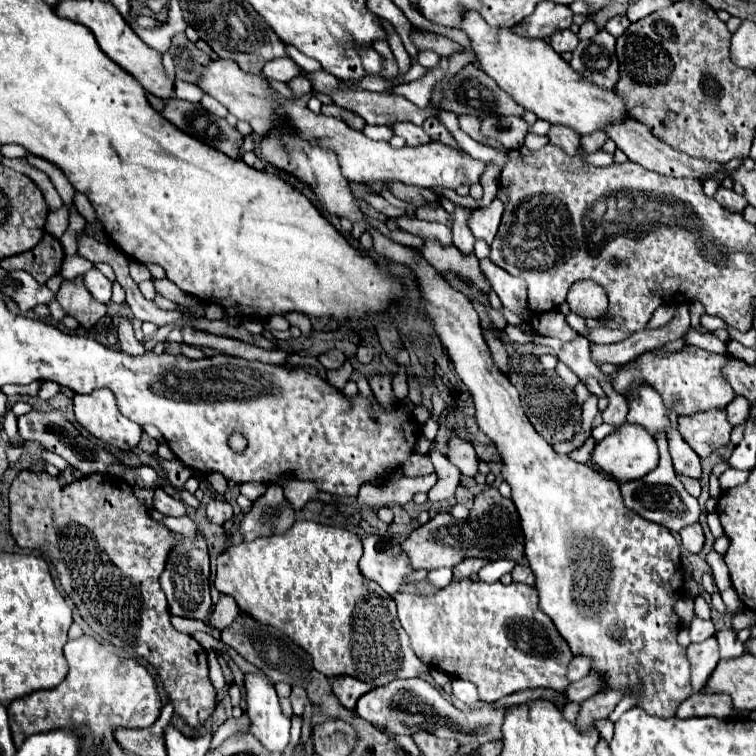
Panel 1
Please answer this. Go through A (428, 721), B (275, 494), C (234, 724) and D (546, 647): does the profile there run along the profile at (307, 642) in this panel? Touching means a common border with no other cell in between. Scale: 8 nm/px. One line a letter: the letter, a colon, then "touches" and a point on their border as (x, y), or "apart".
A: touches (397, 679)
B: touches (267, 536)
C: apart
D: touches (407, 635)

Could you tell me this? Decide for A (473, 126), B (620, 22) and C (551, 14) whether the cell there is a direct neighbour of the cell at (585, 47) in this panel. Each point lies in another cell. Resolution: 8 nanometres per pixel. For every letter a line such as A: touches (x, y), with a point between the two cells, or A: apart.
A: apart
B: touches (610, 33)
C: apart

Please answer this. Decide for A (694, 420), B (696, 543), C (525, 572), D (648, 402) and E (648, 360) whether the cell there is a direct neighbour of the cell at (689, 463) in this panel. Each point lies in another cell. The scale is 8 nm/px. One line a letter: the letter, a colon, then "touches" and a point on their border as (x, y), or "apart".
A: touches (686, 441)
B: apart
C: apart
D: touches (670, 423)
E: touches (675, 413)

